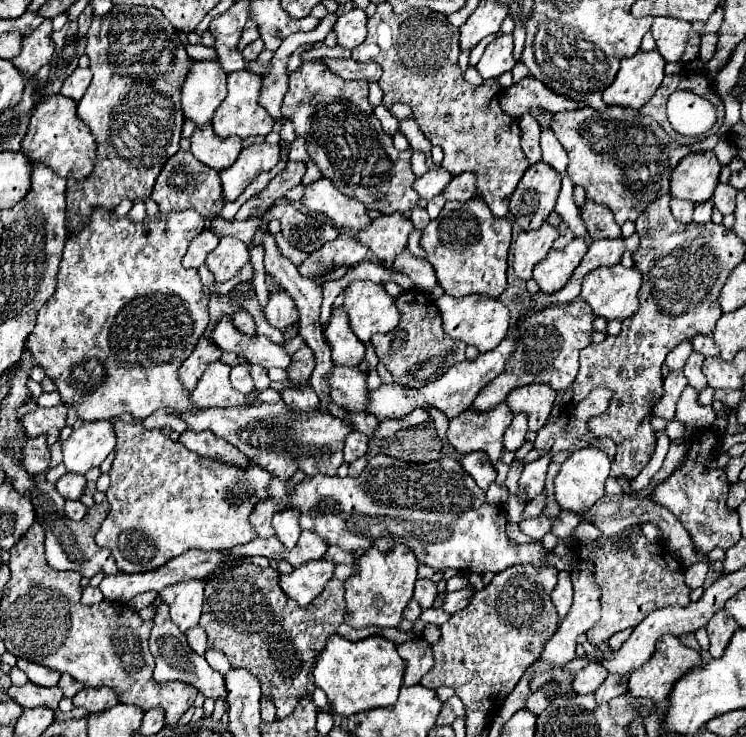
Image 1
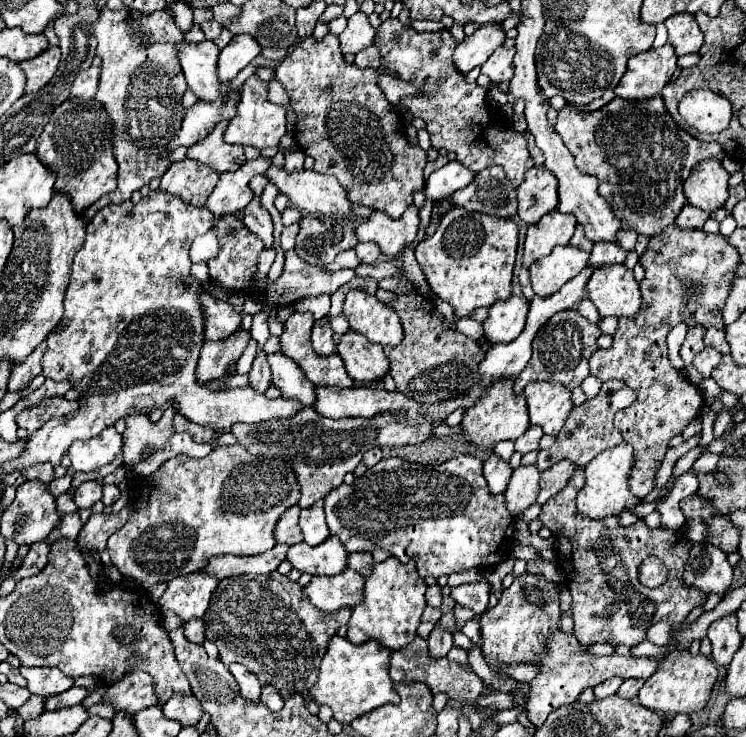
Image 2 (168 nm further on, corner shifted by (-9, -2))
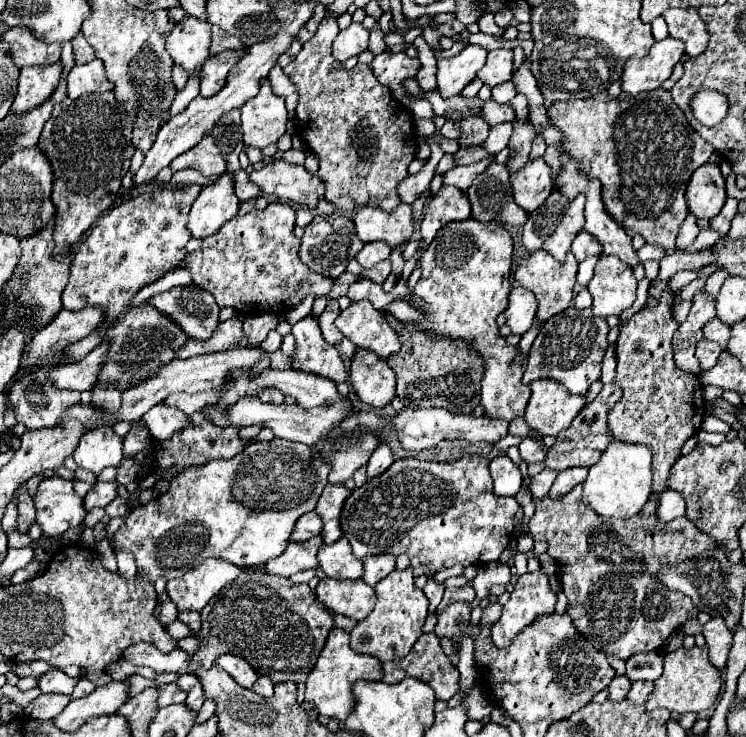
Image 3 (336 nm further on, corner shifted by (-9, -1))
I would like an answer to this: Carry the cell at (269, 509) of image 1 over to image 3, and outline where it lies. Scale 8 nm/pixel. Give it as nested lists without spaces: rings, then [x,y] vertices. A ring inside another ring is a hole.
[[[310,511],[310,513],[302,515],[298,519],[298,523],[294,525],[290,541],[300,541],[302,543],[302,541],[308,541],[308,539],[316,537],[320,531],[322,531],[322,521],[314,511]]]

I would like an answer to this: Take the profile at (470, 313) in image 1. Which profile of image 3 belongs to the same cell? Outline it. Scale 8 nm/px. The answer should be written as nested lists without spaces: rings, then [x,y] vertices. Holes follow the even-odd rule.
[[[514,287],[510,291],[510,301],[504,315],[506,315],[506,325],[512,329],[514,335],[524,335],[530,329],[532,319],[536,315],[536,307],[538,307],[536,297],[528,289]]]

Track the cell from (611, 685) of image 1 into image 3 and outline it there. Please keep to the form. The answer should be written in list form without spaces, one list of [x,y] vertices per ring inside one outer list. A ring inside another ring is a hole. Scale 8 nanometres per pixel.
[[[632,681],[632,687],[630,687],[626,699],[640,705],[640,703],[646,701],[650,691],[652,691],[652,681]]]

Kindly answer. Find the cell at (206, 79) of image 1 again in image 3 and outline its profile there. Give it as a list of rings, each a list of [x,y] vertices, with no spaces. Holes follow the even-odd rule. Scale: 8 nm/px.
[[[186,15],[184,21],[176,23],[174,31],[166,39],[166,49],[174,59],[174,65],[180,65],[184,71],[200,71],[210,55],[210,31],[208,21],[198,21],[192,15]]]

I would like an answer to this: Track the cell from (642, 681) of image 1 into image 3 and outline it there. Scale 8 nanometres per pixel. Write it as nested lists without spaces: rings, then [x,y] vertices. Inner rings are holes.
[[[706,647],[676,649],[664,657],[664,673],[654,681],[654,691],[646,701],[646,711],[668,709],[674,713],[702,713],[714,705],[720,693],[720,671],[710,663]]]

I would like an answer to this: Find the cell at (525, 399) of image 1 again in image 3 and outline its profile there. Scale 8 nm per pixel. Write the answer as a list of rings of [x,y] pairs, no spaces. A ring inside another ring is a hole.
[[[540,379],[530,385],[532,395],[524,413],[530,429],[542,435],[558,435],[562,429],[570,427],[572,419],[584,407],[582,395],[570,395],[566,387],[552,379]]]

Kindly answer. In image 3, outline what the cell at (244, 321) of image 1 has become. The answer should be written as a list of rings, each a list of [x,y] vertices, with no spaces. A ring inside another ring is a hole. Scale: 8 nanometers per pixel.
[[[266,387],[266,389],[262,389],[262,391],[258,391],[258,399],[262,399],[264,403],[282,403],[282,391],[280,389],[276,389],[276,387]]]

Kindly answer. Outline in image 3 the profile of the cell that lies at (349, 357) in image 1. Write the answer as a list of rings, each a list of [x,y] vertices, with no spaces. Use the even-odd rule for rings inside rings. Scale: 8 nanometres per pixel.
[[[354,351],[350,363],[350,383],[356,395],[372,407],[384,407],[396,395],[394,371],[372,351]]]

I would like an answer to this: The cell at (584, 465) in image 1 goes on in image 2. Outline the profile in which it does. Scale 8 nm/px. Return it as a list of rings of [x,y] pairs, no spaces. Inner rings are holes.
[[[620,442],[618,446],[600,452],[586,468],[586,486],[582,488],[582,492],[578,494],[578,510],[590,518],[606,518],[606,516],[616,516],[622,514],[624,510],[630,510],[634,506],[638,506],[640,498],[636,498],[630,492],[628,480],[630,480],[630,472],[634,466],[634,452],[632,446],[626,442]]]

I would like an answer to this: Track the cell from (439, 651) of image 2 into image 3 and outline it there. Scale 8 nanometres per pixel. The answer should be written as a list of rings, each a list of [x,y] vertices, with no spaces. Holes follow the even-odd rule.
[[[452,603],[444,609],[444,613],[438,617],[434,633],[442,637],[456,637],[470,625],[470,605],[468,603]]]

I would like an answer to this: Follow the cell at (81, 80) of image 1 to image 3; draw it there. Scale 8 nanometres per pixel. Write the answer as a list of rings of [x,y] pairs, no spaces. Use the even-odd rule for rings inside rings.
[[[94,59],[86,65],[74,65],[68,73],[68,97],[76,99],[84,93],[104,93],[110,91],[112,83],[104,75],[104,65],[100,59]]]

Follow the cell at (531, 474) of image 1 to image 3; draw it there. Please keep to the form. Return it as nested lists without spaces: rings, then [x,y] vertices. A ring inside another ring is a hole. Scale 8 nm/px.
[[[568,467],[566,471],[558,473],[552,489],[550,489],[550,497],[556,499],[556,497],[562,497],[566,493],[570,493],[570,489],[574,489],[574,485],[578,483],[584,483],[588,475],[588,469],[586,467]]]

